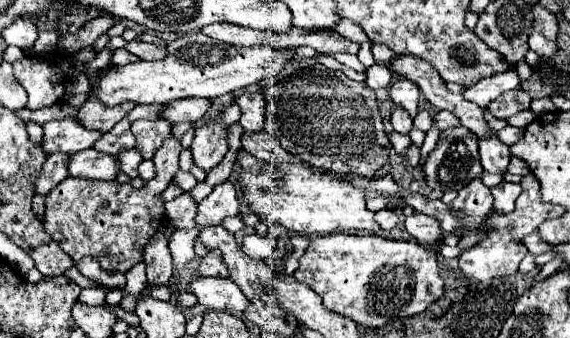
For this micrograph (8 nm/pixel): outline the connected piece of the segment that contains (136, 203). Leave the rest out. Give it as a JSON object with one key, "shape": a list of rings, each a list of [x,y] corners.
{"shape":[[[168,137],[154,155],[154,179],[146,181],[140,189],[134,189],[128,183],[118,185],[114,181],[66,177],[46,195],[44,231],[72,257],[74,263],[80,263],[82,257],[92,257],[108,273],[126,273],[132,265],[142,261],[144,247],[160,231],[162,223],[168,223],[162,191],[178,171],[180,149],[182,145]]]}

